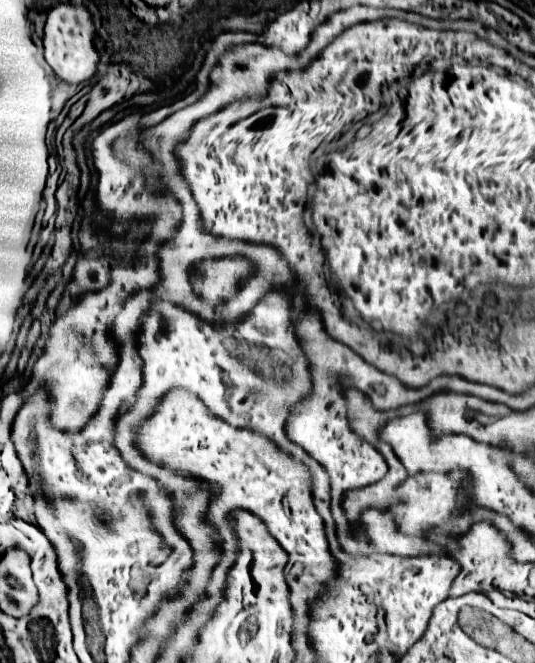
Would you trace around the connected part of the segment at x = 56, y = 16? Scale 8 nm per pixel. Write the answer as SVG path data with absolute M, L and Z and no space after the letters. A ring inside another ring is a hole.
M59 4L47 16L45 24L45 60L55 70L55 74L69 84L80 84L89 80L97 70L99 54L93 48L93 22L85 8L75 8L69 4Z

